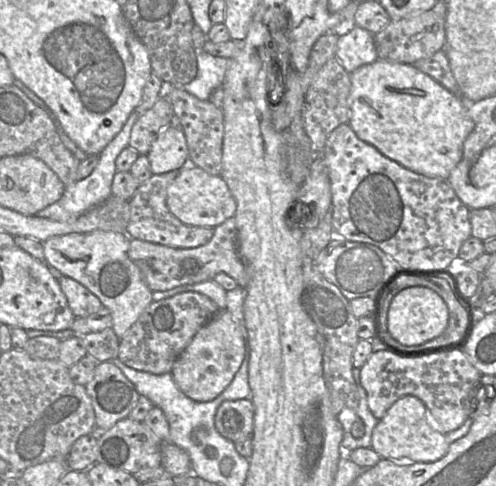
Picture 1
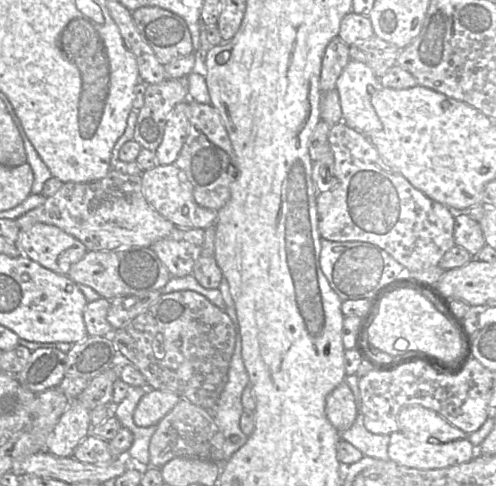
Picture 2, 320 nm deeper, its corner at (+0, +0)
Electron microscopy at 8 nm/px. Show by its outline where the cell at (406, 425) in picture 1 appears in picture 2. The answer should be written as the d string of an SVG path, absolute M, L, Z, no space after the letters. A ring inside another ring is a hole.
M417 404L401 408L397 416L397 430L389 436L389 459L408 468L441 469L469 462L477 455L477 448L470 442L469 434L453 426L437 412Z

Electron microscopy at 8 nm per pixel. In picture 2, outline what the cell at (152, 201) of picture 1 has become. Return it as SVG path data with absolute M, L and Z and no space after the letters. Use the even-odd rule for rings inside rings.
M178 228L166 237L154 242L150 248L168 269L172 277L192 274L201 256L204 231L200 228Z

